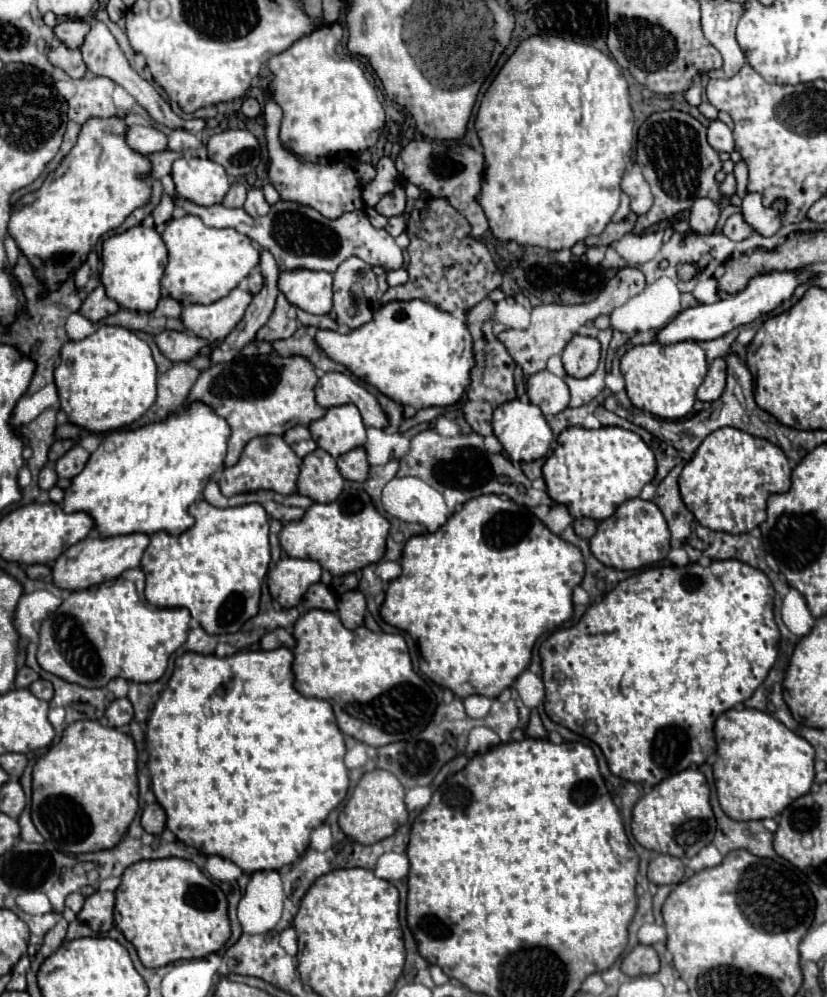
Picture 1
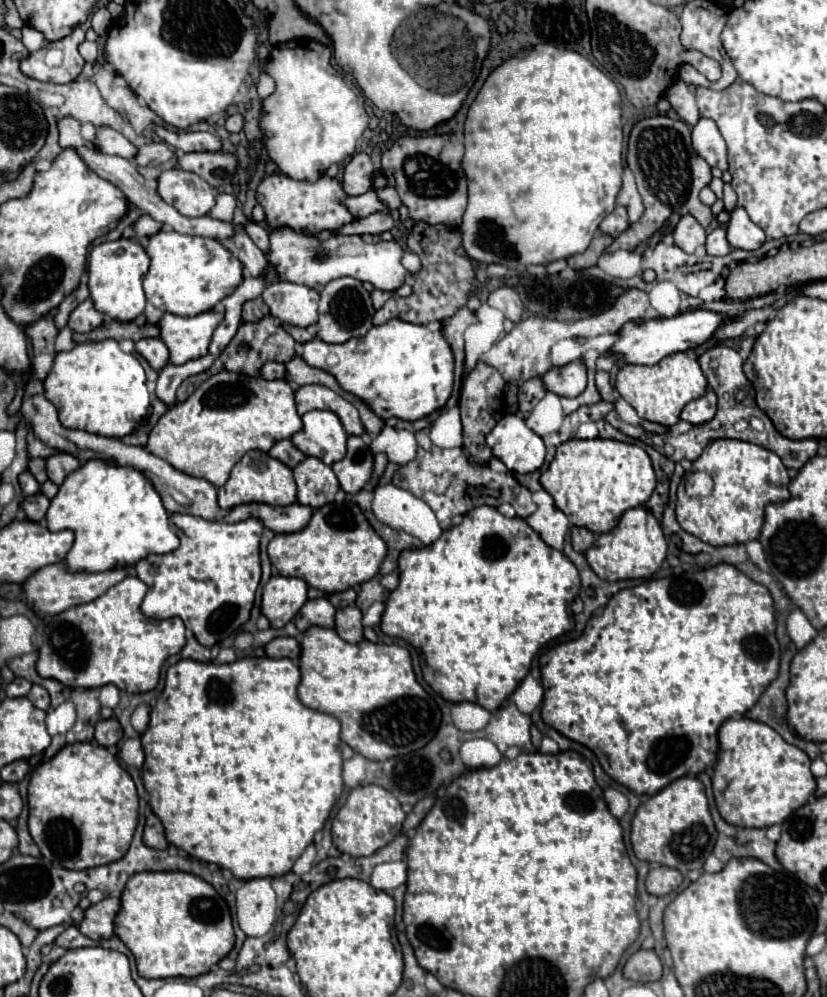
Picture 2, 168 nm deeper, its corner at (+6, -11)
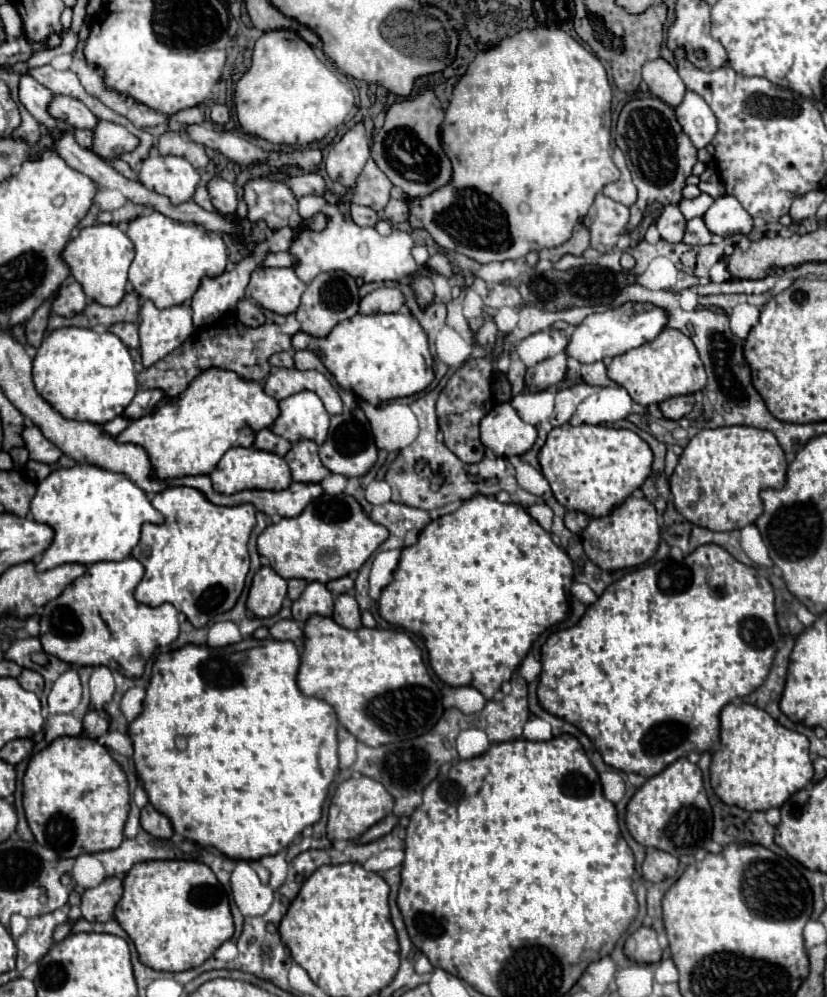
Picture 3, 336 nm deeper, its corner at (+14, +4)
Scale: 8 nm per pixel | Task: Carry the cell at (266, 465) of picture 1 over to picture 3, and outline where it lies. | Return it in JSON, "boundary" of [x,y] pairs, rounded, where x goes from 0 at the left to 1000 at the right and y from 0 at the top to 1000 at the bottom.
{"boundary":[[[281,448],[271,454],[271,458],[266,460],[266,464],[261,466],[261,470],[254,474],[256,486],[261,494],[271,494],[271,496],[281,496],[295,490],[348,490],[348,486],[353,484],[351,478],[351,468],[346,466],[346,462],[341,458],[336,458],[334,454],[322,454],[322,452],[312,452],[307,448]]]}

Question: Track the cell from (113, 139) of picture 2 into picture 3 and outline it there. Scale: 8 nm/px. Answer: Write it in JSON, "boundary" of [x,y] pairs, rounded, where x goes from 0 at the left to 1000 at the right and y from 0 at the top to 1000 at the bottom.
{"boundary":[[[65,95],[58,103],[58,113],[89,129],[111,129],[119,123],[119,119],[109,113],[109,109],[104,109],[99,101],[80,95]]]}

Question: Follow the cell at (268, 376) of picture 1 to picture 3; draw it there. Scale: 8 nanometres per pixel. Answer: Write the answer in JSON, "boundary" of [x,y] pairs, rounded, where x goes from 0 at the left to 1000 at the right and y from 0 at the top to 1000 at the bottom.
{"boundary":[[[252,370],[215,398],[196,400],[184,414],[160,422],[140,442],[174,448],[186,480],[254,476],[276,450],[305,448],[307,436],[326,428],[336,414],[336,402],[319,394],[317,384],[293,382],[281,372]]]}

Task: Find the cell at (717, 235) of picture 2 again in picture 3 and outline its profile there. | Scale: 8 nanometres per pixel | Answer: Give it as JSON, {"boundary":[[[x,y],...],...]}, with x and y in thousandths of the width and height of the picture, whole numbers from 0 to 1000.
{"boundary":[[[842,218],[842,220],[834,220],[830,224],[830,234],[827,234],[825,244],[830,244],[830,246],[856,246],[859,238],[861,238],[861,234],[854,230],[851,222],[846,218]]]}

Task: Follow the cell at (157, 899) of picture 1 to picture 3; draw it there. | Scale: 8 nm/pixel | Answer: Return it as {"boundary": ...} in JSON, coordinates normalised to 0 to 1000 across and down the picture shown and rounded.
{"boundary":[[[174,864],[162,868],[150,882],[150,898],[140,908],[138,920],[164,948],[169,964],[191,974],[235,972],[283,938],[276,900],[256,872],[239,864]]]}

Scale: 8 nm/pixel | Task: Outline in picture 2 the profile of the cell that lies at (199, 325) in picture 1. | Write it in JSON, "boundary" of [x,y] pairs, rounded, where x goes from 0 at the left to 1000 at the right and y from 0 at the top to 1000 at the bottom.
{"boundary":[[[244,313],[225,319],[213,315],[198,315],[193,319],[193,339],[206,349],[206,363],[222,365],[232,359],[242,359],[252,353],[259,331],[271,321],[271,313]]]}

